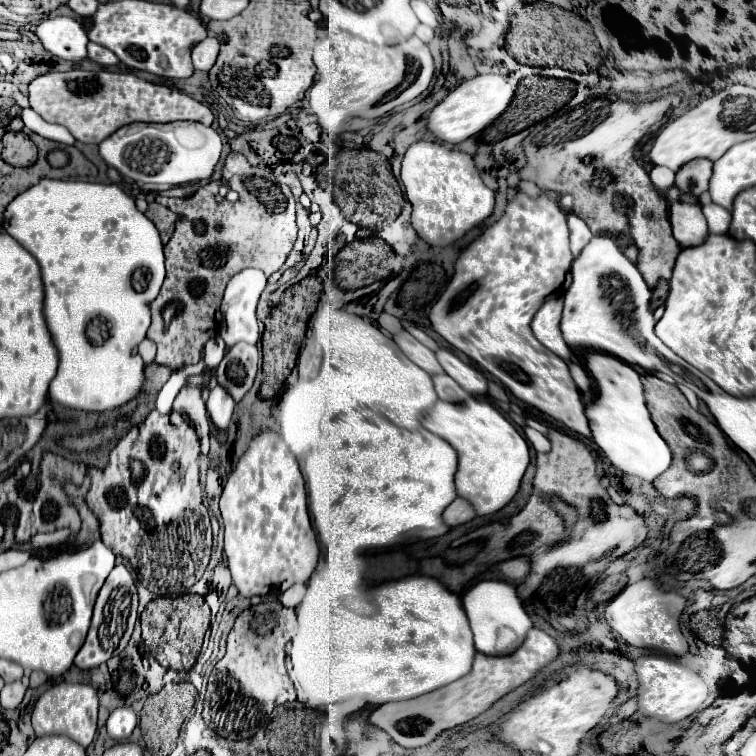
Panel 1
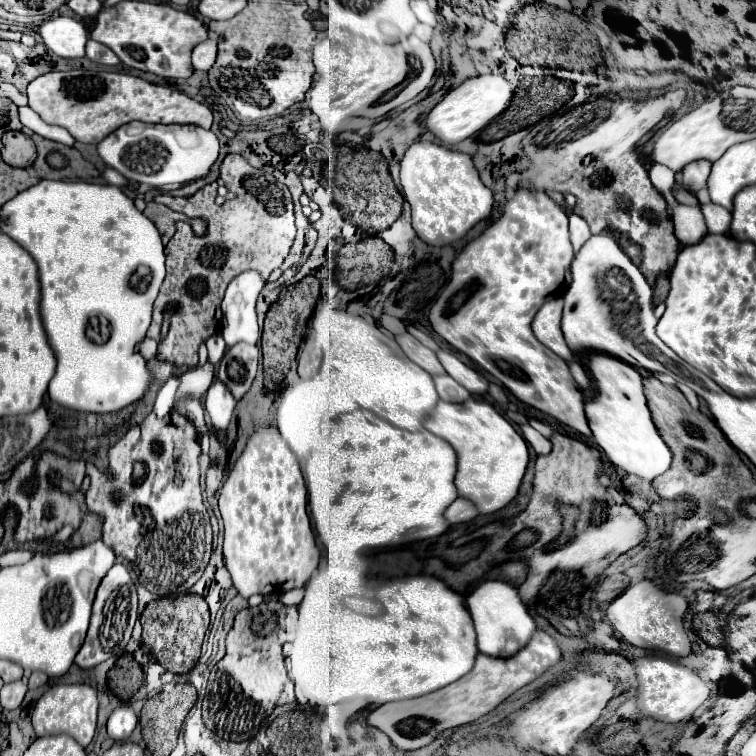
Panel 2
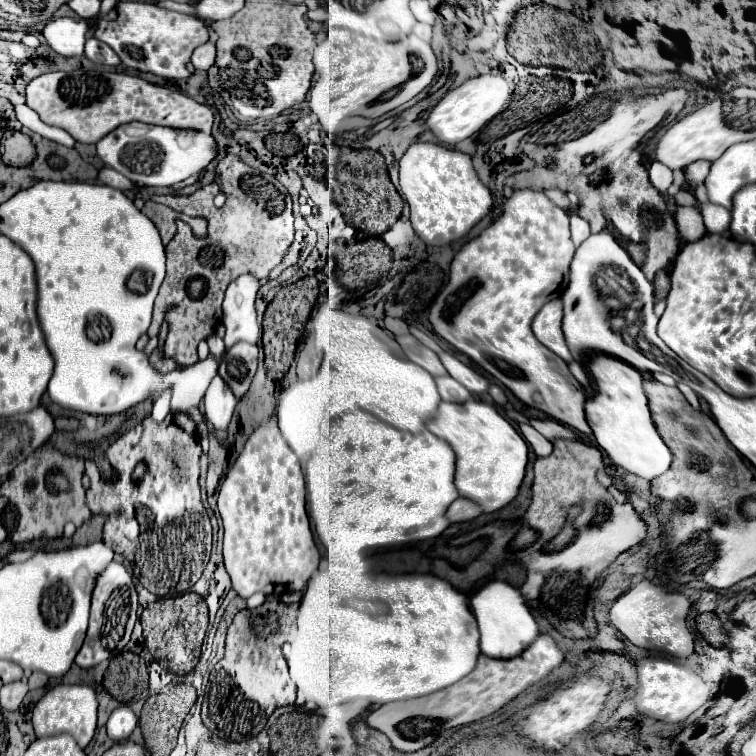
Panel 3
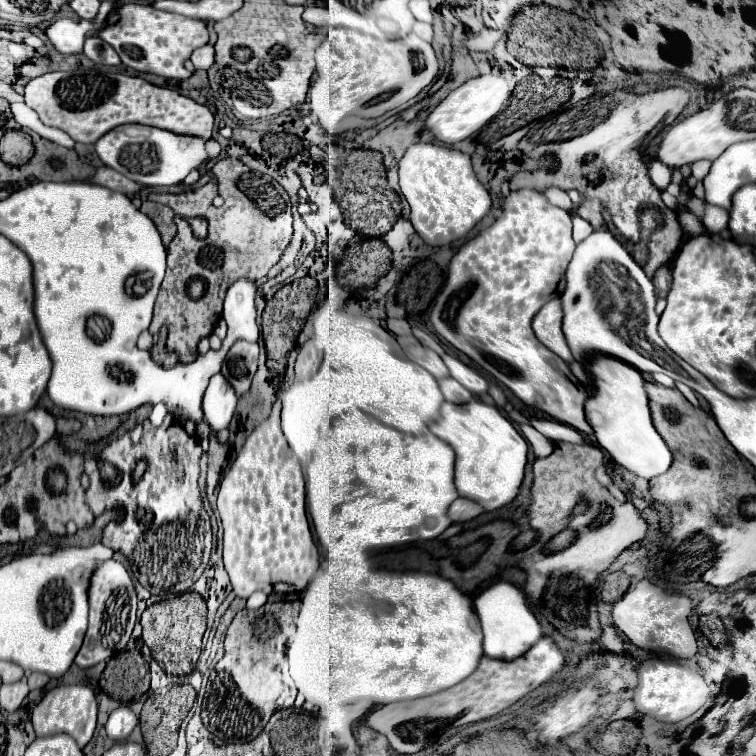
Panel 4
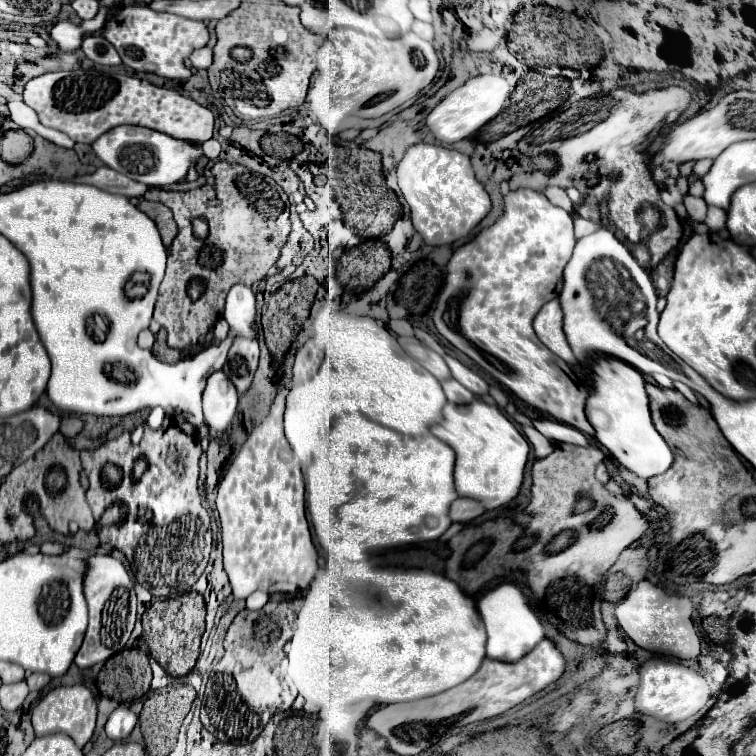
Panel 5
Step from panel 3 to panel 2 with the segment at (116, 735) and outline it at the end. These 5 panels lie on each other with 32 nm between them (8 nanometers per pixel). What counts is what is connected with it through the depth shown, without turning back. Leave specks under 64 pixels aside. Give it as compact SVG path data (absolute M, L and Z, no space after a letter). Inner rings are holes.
M120 706L108 718L108 736L116 742L128 740L136 724L138 724L138 716L134 714L134 710L130 706Z

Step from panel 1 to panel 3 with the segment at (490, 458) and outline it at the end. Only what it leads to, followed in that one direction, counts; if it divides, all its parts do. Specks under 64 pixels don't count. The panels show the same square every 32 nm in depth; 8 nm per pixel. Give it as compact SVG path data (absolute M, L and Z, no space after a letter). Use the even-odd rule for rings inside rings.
M468 400L464 404L440 402L436 416L426 428L446 440L456 452L454 482L460 496L476 502L486 514L504 508L516 498L528 464L528 444L514 426L496 412L494 406L478 400Z

